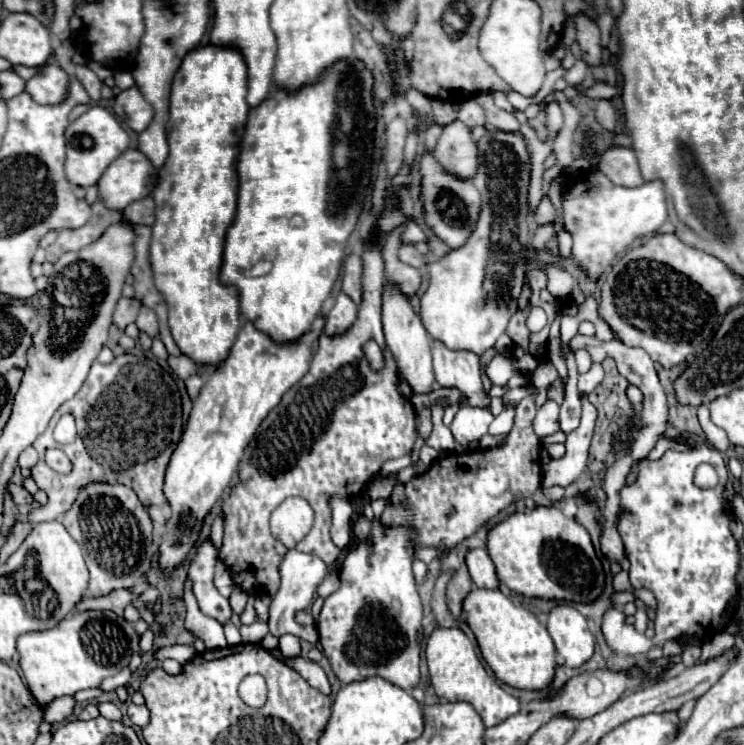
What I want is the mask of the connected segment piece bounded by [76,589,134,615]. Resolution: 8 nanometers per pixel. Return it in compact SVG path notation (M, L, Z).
M114 589L112 593L106 593L104 597L82 597L76 605L76 611L86 609L102 609L102 611L114 611L116 615L122 615L124 607L134 599L134 595L126 589Z

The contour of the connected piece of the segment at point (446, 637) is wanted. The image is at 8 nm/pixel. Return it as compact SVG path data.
M436 627L434 633L428 639L426 645L426 661L430 669L430 681L440 699L446 701L466 701L470 703L476 713L482 717L486 727L498 725L510 715L516 715L520 711L520 701L506 693L494 677L490 677L476 657L476 651L470 643L470 639L460 629L442 629Z

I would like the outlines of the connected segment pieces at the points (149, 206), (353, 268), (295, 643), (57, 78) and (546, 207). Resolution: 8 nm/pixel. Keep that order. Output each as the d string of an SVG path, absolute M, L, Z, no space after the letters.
M148 195L146 199L134 201L132 205L128 205L124 209L124 217L132 223L144 223L144 225L152 225L154 223L154 201Z
M350 253L344 259L344 273L342 273L342 291L360 303L362 299L362 259L356 253Z
M282 635L280 637L280 651L286 657L294 657L300 653L300 639L296 635Z
M44 65L36 71L34 77L26 81L26 93L36 101L44 105L56 105L66 99L66 89L68 89L70 77L66 71L58 65Z
M544 197L540 201L540 205L538 205L536 213L534 213L534 219L536 219L538 225L544 225L544 223L550 223L550 221L556 219L556 211L554 211L554 207L552 207L552 203L550 203L548 197Z

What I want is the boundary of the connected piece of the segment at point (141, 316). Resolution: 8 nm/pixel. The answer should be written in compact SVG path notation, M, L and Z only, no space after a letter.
M142 307L138 313L138 319L136 319L136 325L140 331L148 333L150 337L158 337L158 323L156 323L156 315L152 309Z

